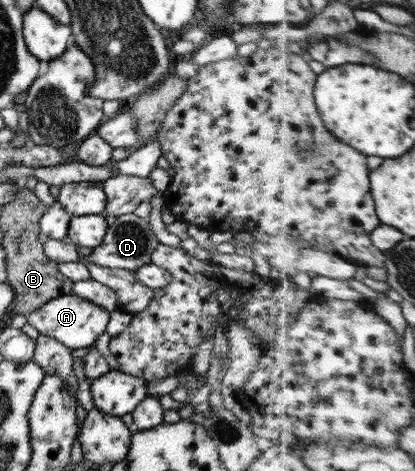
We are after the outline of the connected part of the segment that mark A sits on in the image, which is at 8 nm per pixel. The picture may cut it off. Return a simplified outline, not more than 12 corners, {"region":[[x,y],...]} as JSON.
{"region":[[70,293],[28,313],[27,325],[72,351],[106,331],[106,309]]}

